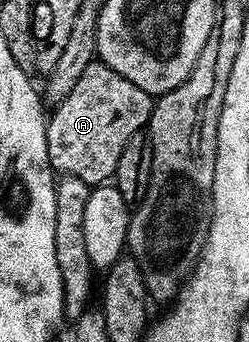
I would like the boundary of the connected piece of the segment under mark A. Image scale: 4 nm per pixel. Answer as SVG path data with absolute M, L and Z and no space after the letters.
M95 60L84 68L80 80L76 80L76 86L72 92L58 106L53 107L46 124L46 143L48 144L48 156L50 167L62 176L79 178L91 184L102 184L113 179L114 170L120 160L120 152L124 152L124 144L139 133L149 123L152 109L151 95L146 94L132 80L124 80L120 72L105 66L101 60Z

